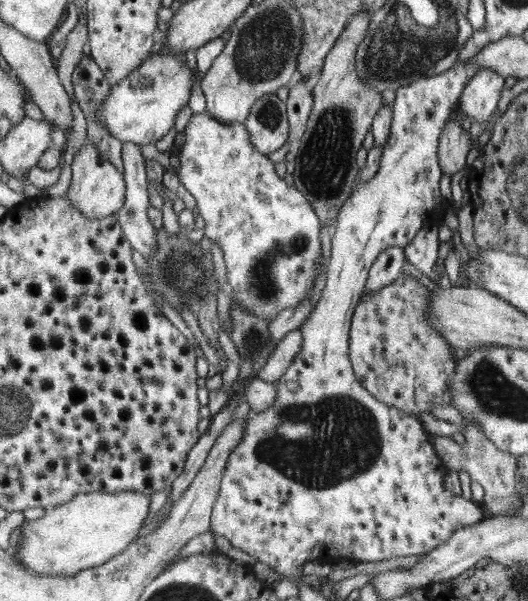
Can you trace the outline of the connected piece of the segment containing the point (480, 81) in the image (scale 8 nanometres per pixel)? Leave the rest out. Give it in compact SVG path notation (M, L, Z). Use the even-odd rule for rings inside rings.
M484 69L472 77L459 100L458 111L464 119L470 119L472 124L488 122L496 113L504 89L503 74L494 69Z

